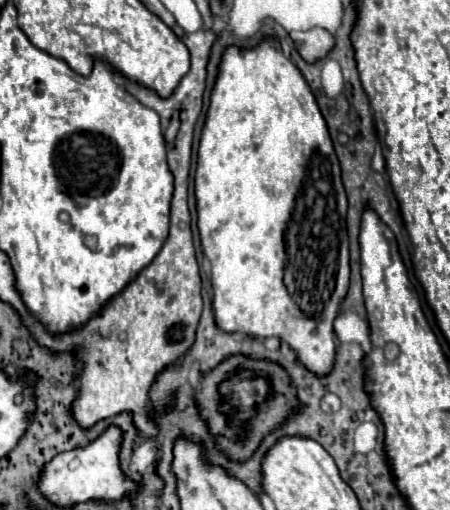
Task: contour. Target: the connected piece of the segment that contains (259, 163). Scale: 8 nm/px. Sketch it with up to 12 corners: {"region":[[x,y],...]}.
{"region":[[228,46],[196,210],[228,334],[336,362],[346,194],[316,98]]}

